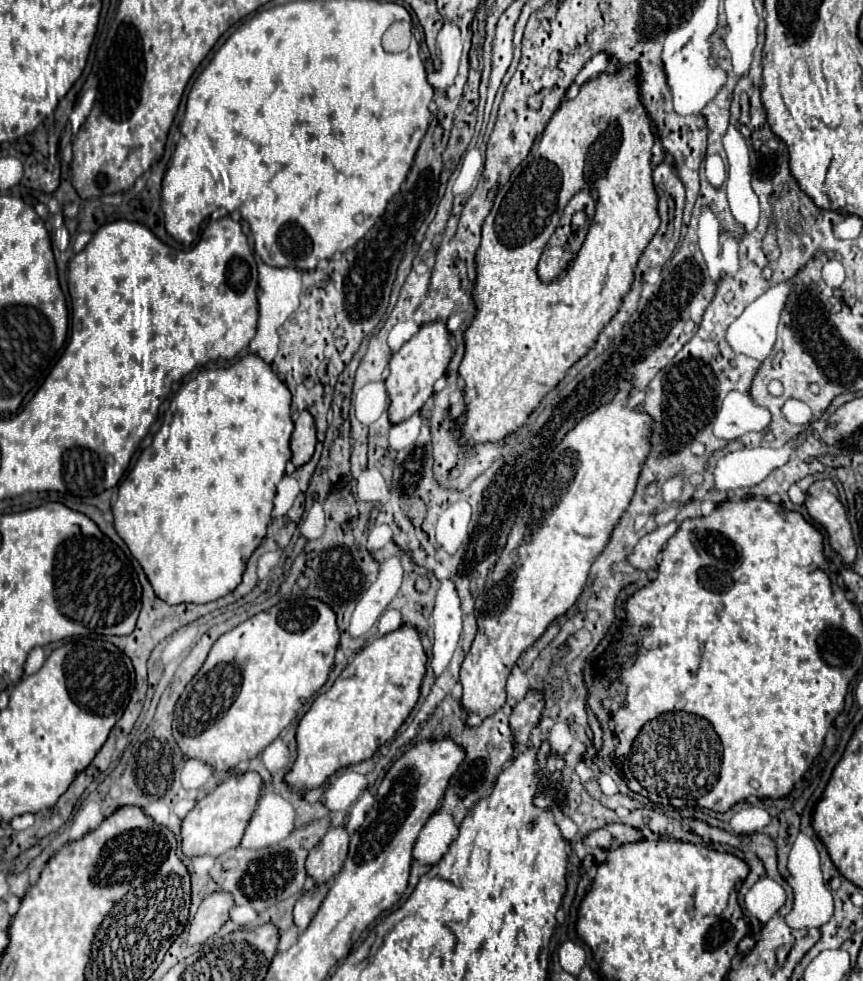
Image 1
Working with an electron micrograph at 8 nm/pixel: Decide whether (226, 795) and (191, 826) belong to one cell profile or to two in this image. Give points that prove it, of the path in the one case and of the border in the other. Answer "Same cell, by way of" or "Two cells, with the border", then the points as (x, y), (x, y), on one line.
Same cell, by way of (215, 810), (196, 831)

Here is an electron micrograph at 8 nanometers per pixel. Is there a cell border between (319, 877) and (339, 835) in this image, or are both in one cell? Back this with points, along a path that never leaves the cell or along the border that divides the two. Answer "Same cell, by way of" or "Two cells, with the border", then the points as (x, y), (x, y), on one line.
Same cell, by way of (324, 877)

